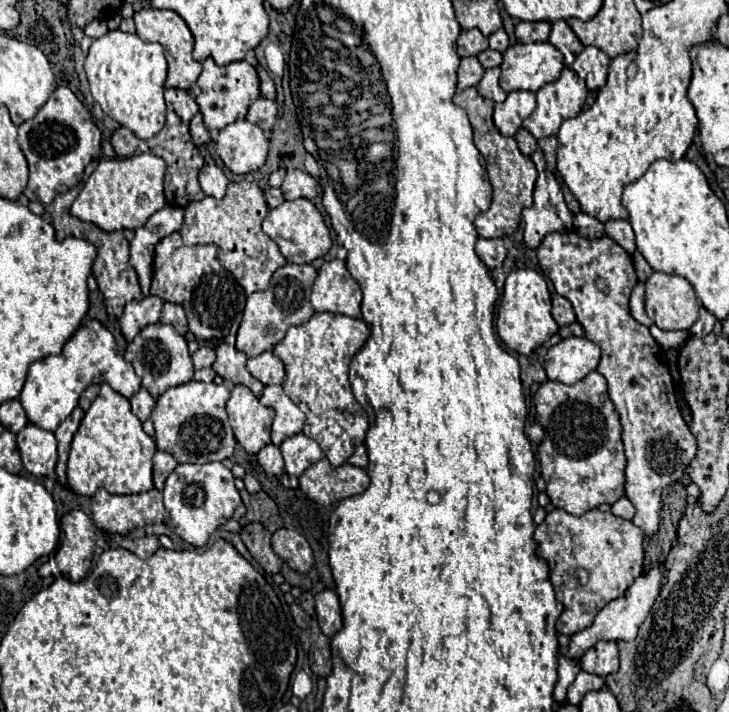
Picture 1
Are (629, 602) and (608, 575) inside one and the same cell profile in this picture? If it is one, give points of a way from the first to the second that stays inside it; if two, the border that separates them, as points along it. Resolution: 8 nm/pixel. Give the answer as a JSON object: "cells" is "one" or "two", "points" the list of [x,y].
{"cells":"two","points":[[593,620],[600,609],[603,609],[614,599],[622,597],[628,590],[628,587],[631,587],[632,583],[635,583],[636,579],[644,571]]}

